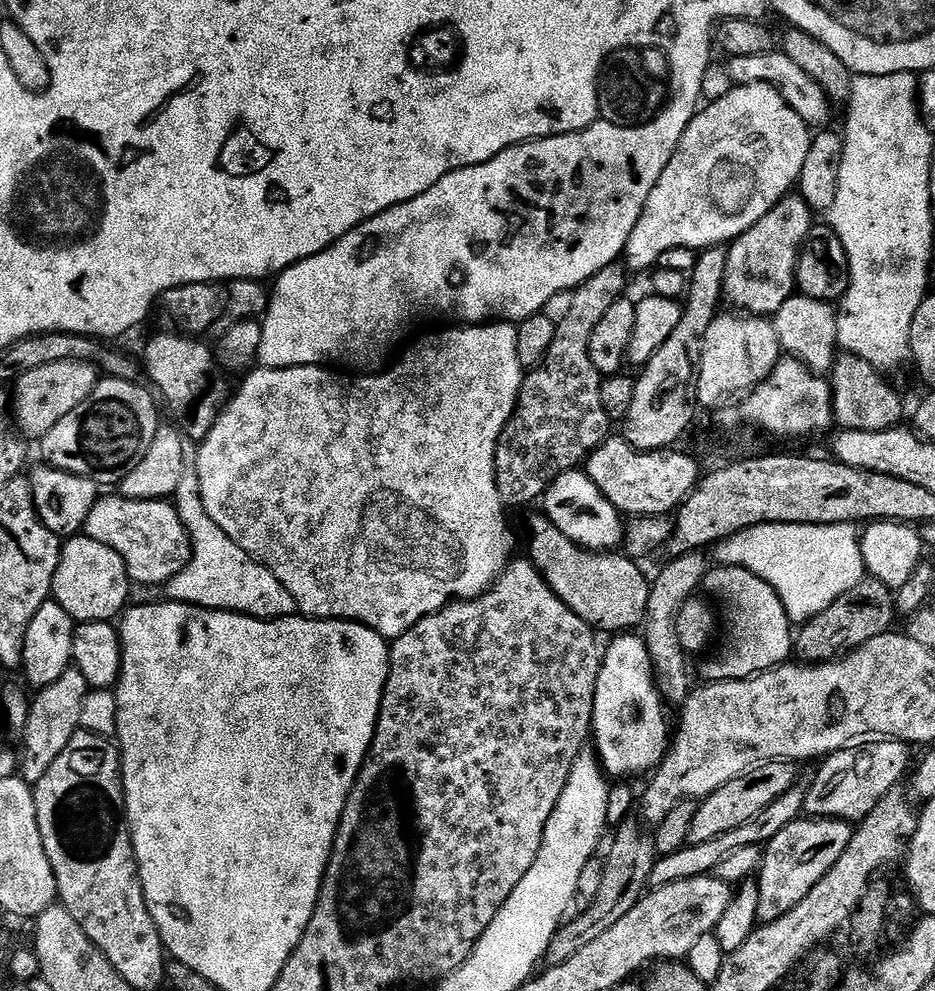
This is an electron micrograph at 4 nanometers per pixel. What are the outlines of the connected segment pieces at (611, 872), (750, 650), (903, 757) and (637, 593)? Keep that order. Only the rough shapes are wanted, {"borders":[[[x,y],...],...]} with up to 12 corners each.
{"borders":[[[645,825],[615,829],[602,890],[561,923],[549,965],[574,958],[645,895],[658,853]],[[745,568],[709,571],[732,607],[732,652],[705,681],[745,680],[793,655],[778,594]],[[909,745],[833,752],[806,788],[812,818],[864,820],[908,768]],[[531,516],[529,559],[593,629],[643,623],[651,583],[620,552],[590,552]]]}

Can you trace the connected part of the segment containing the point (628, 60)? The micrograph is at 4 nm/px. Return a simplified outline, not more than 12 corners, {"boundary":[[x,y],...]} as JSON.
{"boundary":[[613,52],[596,80],[599,119],[637,128],[657,119],[665,85],[640,52]]}

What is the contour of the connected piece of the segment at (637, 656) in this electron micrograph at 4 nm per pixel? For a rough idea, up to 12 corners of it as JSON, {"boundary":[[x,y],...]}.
{"boundary":[[648,647],[602,652],[591,739],[612,778],[659,768],[670,747]]}

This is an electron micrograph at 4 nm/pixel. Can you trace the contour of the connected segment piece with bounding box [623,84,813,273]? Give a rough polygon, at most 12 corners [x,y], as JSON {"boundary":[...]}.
{"boundary":[[774,86],[717,95],[624,247],[738,239],[799,181],[813,137]]}

